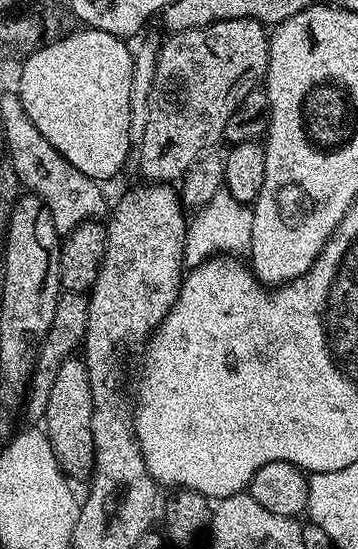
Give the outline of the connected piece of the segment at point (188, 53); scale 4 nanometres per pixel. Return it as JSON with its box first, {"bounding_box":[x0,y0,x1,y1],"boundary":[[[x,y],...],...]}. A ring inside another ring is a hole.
{"bounding_box":[141,18,269,182],"boundary":[[[235,18],[234,20],[217,20],[202,28],[192,28],[186,32],[175,32],[169,41],[160,45],[157,65],[155,66],[154,85],[151,86],[149,108],[150,121],[144,131],[141,155],[141,172],[149,182],[177,182],[193,165],[201,159],[203,153],[212,144],[221,140],[229,120],[235,116],[233,91],[237,83],[248,74],[251,79],[260,81],[269,69],[269,37],[266,25],[258,20]]]}

